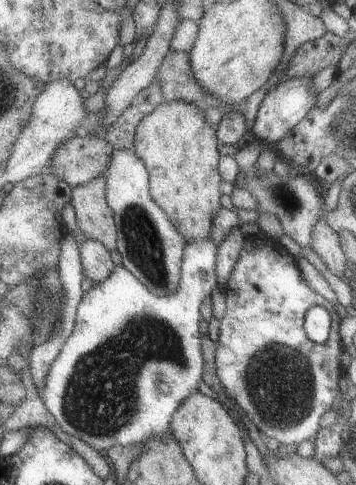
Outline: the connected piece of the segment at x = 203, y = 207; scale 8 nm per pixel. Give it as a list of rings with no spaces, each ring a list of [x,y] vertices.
[[[164,101],[159,103],[151,113],[137,123],[132,151],[143,161],[149,179],[149,196],[167,215],[169,223],[175,225],[177,233],[185,239],[186,243],[195,239],[210,239],[211,221],[215,213],[222,207],[219,197],[222,193],[219,185],[222,182],[218,162],[218,142],[216,130],[211,125],[207,125],[205,114],[199,107],[183,101]]]

